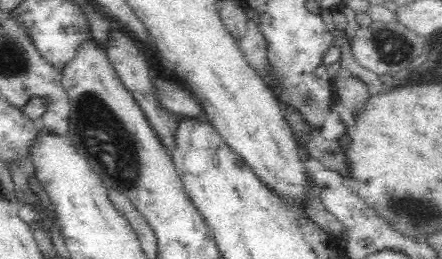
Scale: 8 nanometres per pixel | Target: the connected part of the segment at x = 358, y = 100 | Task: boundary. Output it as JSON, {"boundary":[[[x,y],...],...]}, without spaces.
{"boundary":[[[335,73],[329,78],[332,91],[330,113],[337,115],[338,121],[347,126],[352,124],[354,111],[373,91],[357,75],[339,75]]]}

